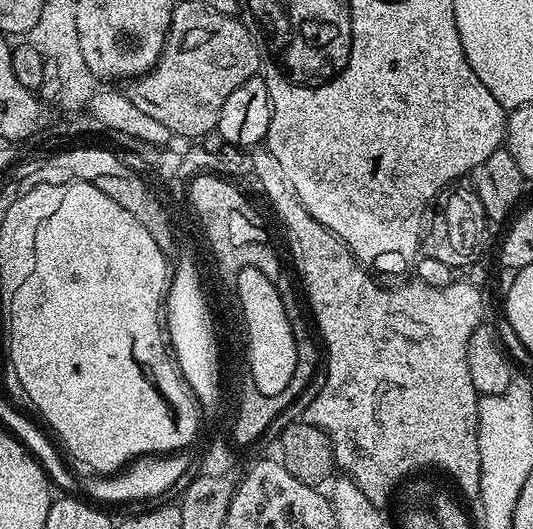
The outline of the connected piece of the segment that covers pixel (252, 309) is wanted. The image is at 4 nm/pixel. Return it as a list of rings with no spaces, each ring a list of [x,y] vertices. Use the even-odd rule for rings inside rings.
[[[247,266],[239,272],[236,299],[241,302],[243,331],[248,338],[247,367],[255,388],[263,396],[279,396],[279,392],[291,384],[296,366],[296,336],[291,328],[291,320],[287,320],[281,293],[277,290],[277,284],[263,274],[261,267]]]

